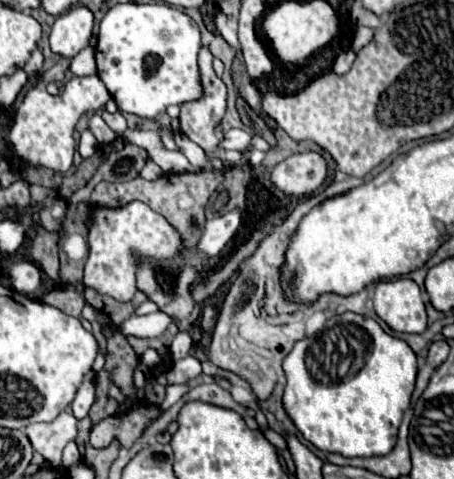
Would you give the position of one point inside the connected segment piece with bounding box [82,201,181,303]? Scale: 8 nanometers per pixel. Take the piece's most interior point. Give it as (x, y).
(115, 235)

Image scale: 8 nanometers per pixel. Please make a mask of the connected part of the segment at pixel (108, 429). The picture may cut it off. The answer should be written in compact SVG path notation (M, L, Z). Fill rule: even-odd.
M141 403L137 409L131 409L127 415L123 417L107 417L103 421L99 421L93 429L91 429L91 445L93 447L107 447L113 439L119 439L119 443L123 447L131 447L139 435L143 435L143 431L151 425L151 421L161 417L161 409L153 403Z

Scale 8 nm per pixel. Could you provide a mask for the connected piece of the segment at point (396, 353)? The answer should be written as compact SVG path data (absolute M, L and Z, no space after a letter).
M359 313L331 317L321 333L295 343L291 353L283 359L283 369L287 375L283 393L285 411L303 437L317 449L341 453L343 457L375 457L387 455L393 449L397 429L415 389L417 355L405 341L385 333L375 319Z

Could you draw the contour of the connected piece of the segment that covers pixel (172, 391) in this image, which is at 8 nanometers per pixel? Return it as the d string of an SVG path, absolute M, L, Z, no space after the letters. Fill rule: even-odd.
M161 375L157 383L165 387L165 401L163 401L163 409L167 409L169 405L173 405L177 399L181 399L181 397L183 397L185 393L189 393L189 389L191 389L187 383L181 383L181 385L173 385L173 383L169 383L169 381L165 379L165 375Z

